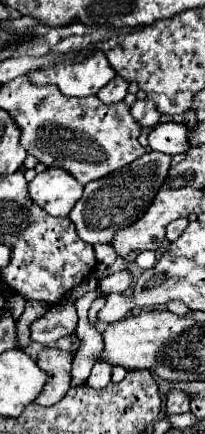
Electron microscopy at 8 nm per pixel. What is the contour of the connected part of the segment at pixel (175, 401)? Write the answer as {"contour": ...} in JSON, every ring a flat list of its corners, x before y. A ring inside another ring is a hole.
{"contour":[[171,390,167,394,167,414,171,412,187,412,187,394]]}

